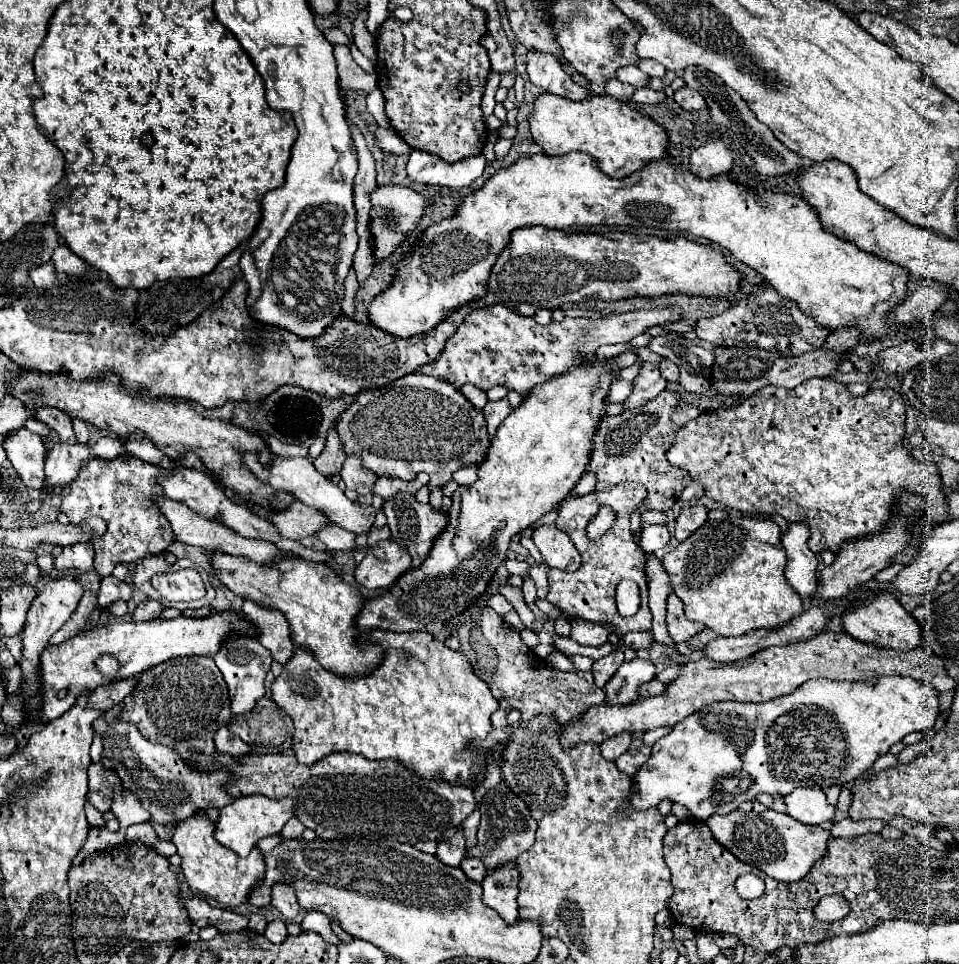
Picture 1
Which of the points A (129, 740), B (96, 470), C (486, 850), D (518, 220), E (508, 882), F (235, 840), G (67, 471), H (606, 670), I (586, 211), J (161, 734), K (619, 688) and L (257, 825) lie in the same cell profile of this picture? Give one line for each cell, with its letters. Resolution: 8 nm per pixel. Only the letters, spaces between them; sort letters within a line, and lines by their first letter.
A
B
C
D I
E
F L
G
H
J
K

